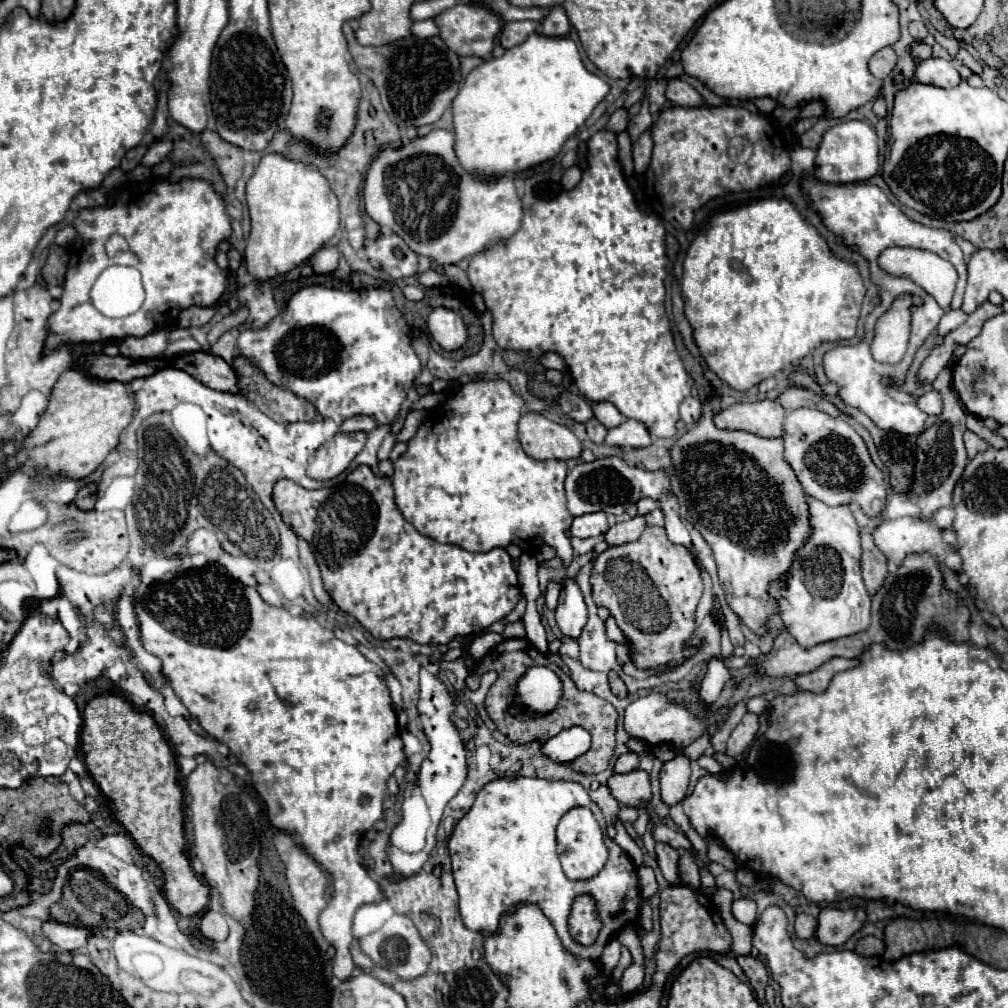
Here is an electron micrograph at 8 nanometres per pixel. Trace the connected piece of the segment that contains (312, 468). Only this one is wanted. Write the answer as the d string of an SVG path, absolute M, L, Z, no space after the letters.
M338 432L330 442L322 444L316 452L316 458L308 466L308 476L314 480L330 480L342 474L358 452L366 444L364 432L342 434Z

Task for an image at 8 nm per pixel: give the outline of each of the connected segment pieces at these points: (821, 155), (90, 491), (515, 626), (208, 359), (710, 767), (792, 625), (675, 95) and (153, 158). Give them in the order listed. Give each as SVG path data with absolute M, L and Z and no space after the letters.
M850 120L840 122L826 130L816 156L814 176L818 180L830 184L850 184L850 182L864 182L878 172L880 166L880 150L878 150L878 136L868 122Z
M88 484L88 486L82 486L76 494L76 498L72 500L80 510L88 512L94 508L96 504L96 484Z
M522 620L506 624L504 628L504 634L502 634L506 640L508 638L524 638L526 636L524 623Z
M194 352L174 360L174 364L212 390L240 394L234 368L228 362L224 362L220 356L208 352Z
M700 756L698 758L698 764L702 766L702 768L706 768L710 774L716 774L716 776L724 776L724 768L712 758L712 756Z
M810 496L808 504L814 532L794 560L790 582L786 586L778 582L770 588L770 596L780 602L786 630L802 648L858 634L870 624L870 596L860 572L860 534L850 508L830 508Z
M670 80L668 88L666 88L666 98L682 108L696 108L696 106L704 106L702 96L688 84L682 80Z
M162 140L162 142L152 142L150 148L148 148L148 152L146 152L144 158L142 158L144 166L152 168L154 164L162 162L170 150L172 150L172 142L166 142L166 140Z

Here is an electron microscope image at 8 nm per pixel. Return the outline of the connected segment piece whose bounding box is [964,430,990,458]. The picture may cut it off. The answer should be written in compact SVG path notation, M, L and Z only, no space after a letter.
M966 430L964 434L964 442L966 442L966 452L968 452L968 458L974 458L978 452L984 452L986 448L990 448L988 442L984 442L982 438L978 438L974 432Z

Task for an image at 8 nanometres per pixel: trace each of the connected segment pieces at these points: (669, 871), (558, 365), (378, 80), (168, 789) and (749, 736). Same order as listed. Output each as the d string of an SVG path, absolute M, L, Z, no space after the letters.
M658 842L656 844L656 858L658 858L658 866L664 874L664 878L670 884L678 884L678 852L674 848L670 848L668 844Z
M554 352L544 354L544 356L540 358L540 362L542 362L544 368L552 368L552 370L560 370L560 372L566 372L566 370L568 370L568 368L566 368L566 362L564 362L558 354L554 354Z
M348 22L344 24L344 34L356 66L376 84L382 96L382 106L386 108L390 120L394 120L400 128L420 128L440 120L444 110L458 94L458 86L462 82L458 54L454 54L442 38L434 36L420 40L414 36L386 44L382 48L374 48L358 44L356 34Z
M102 694L88 702L80 736L84 762L92 780L112 804L114 818L132 840L152 856L164 876L166 900L184 916L200 914L208 906L210 888L192 872L184 856L182 826L183 791L178 783L178 766L168 740L146 712L136 712L130 702L116 694Z
M746 712L742 722L734 728L734 732L730 734L728 738L728 748L726 748L726 754L728 756L738 756L742 754L754 740L758 732L758 716L752 714L752 712Z

